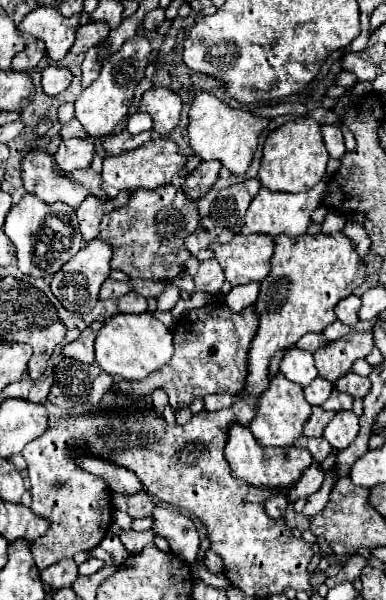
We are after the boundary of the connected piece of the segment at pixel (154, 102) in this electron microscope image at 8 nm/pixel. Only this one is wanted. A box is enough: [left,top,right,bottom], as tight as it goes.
[138,89,182,135]

